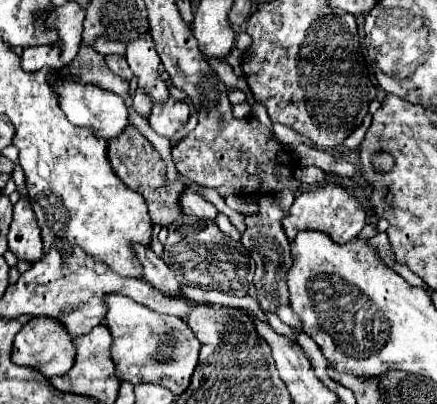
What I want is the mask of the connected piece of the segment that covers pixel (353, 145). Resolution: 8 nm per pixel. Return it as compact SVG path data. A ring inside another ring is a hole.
M368 113L365 116L365 120L363 124L357 127L357 131L353 131L347 139L345 139L345 143L343 143L343 147L347 147L349 150L356 150L361 142L363 141L366 131L369 127L369 121L372 121L372 114Z

